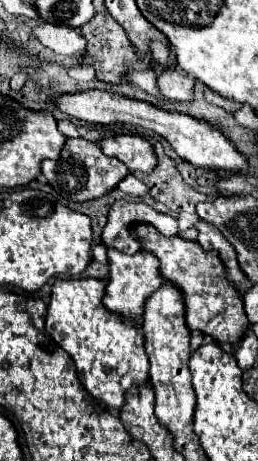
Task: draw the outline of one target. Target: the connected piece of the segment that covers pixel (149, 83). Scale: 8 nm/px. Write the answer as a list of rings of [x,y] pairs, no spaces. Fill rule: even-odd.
[[[131,71],[131,75],[127,75],[127,81],[133,83],[133,85],[137,85],[139,89],[143,89],[143,91],[147,91],[147,93],[159,97],[159,99],[165,99],[165,97],[157,91],[155,77],[157,77],[157,75],[155,75],[153,71]]]

